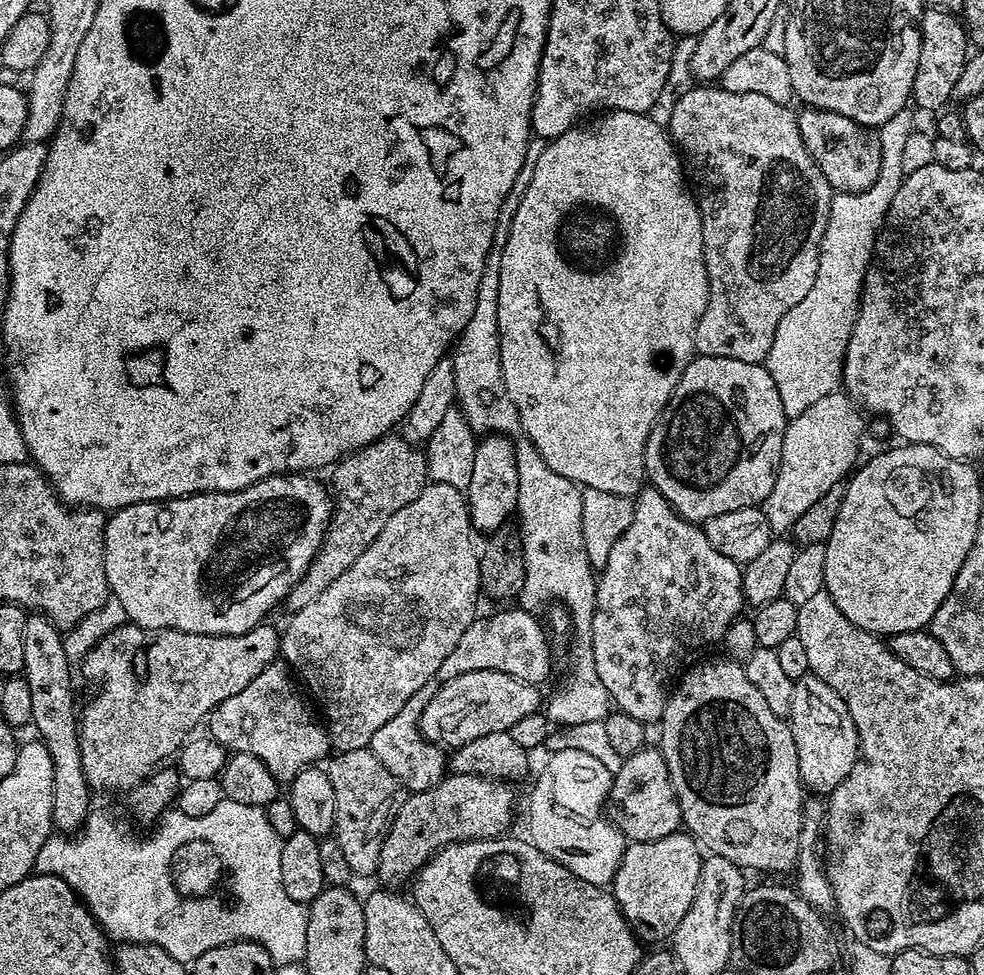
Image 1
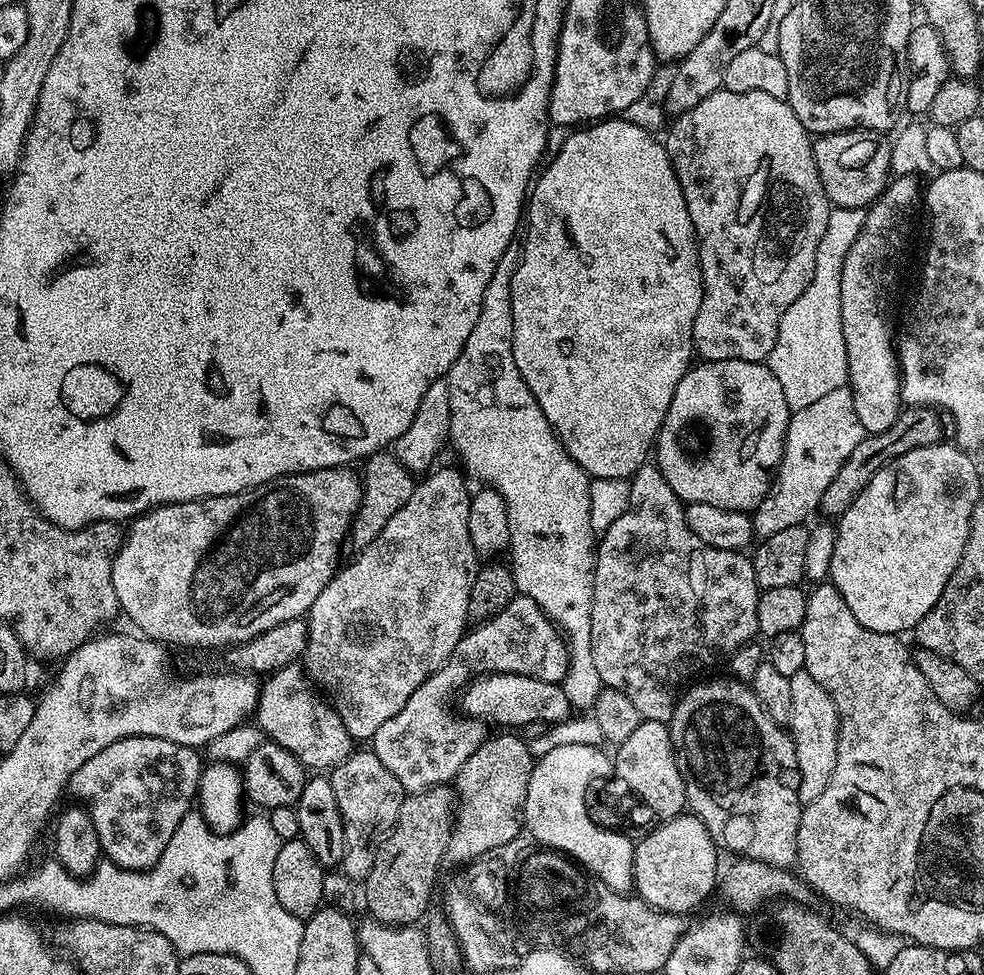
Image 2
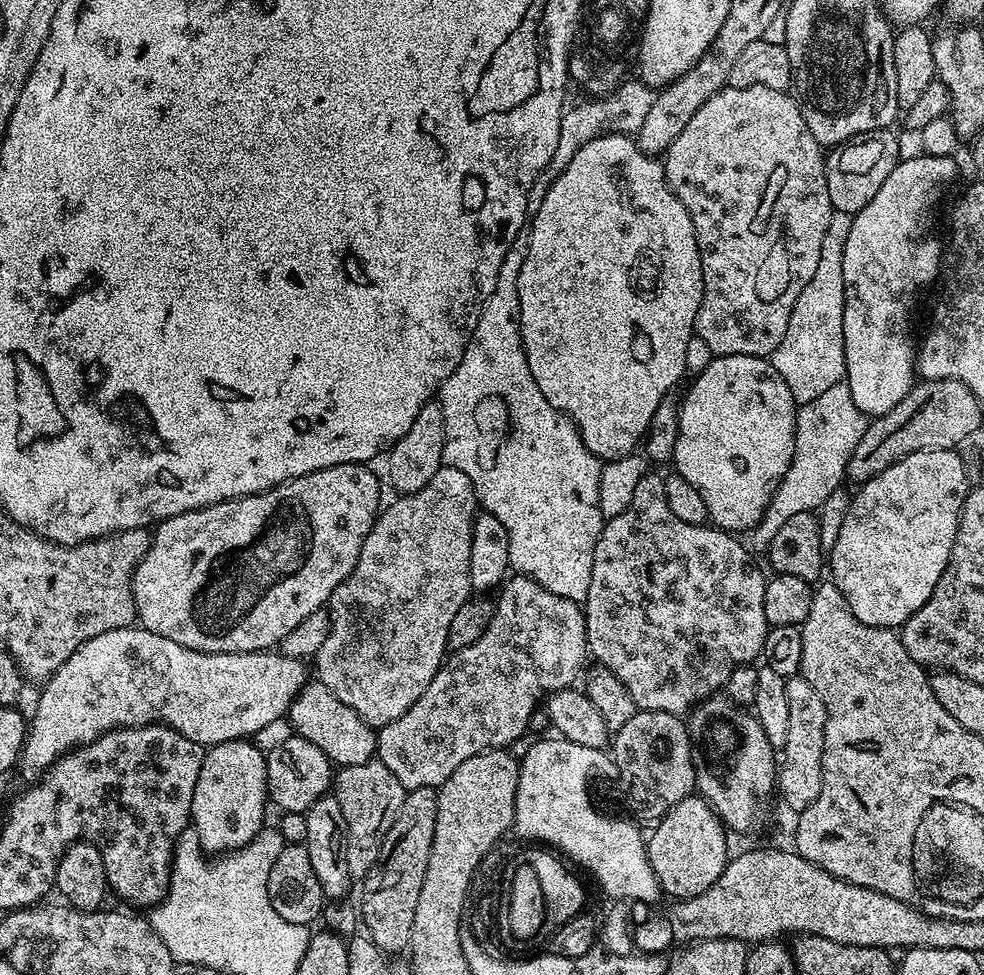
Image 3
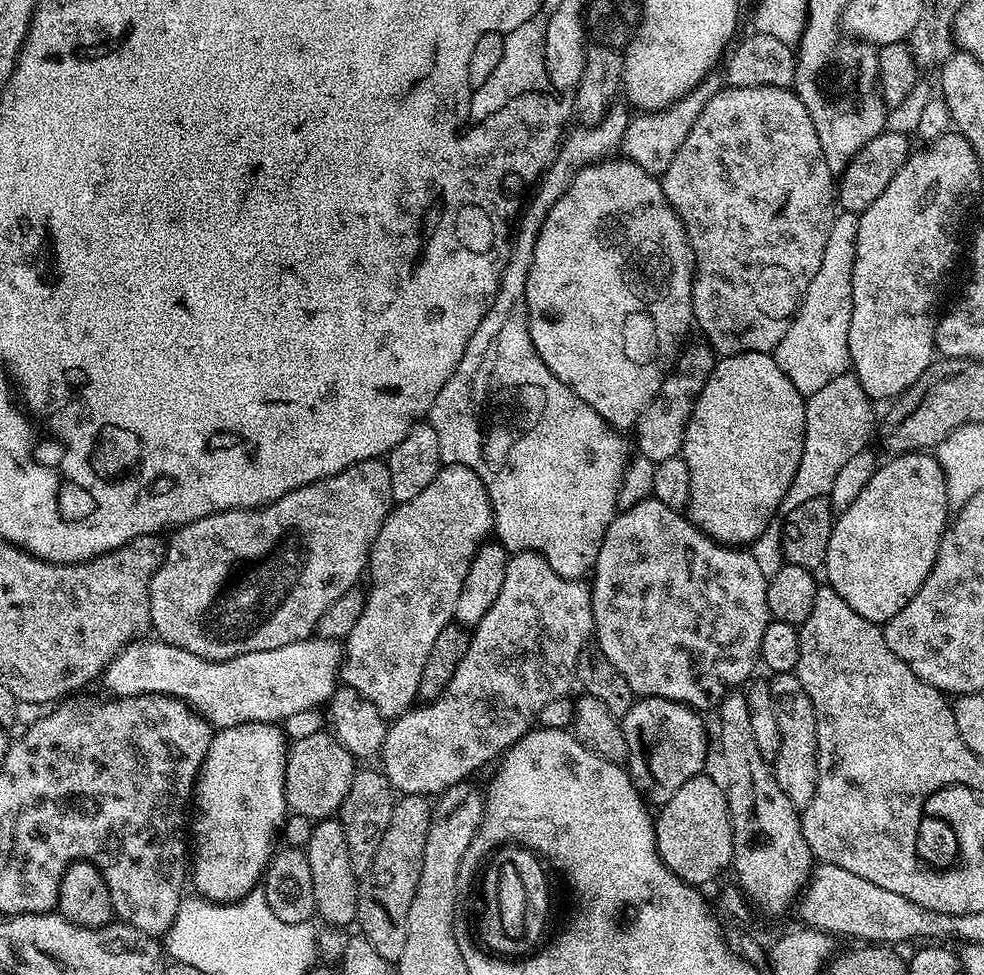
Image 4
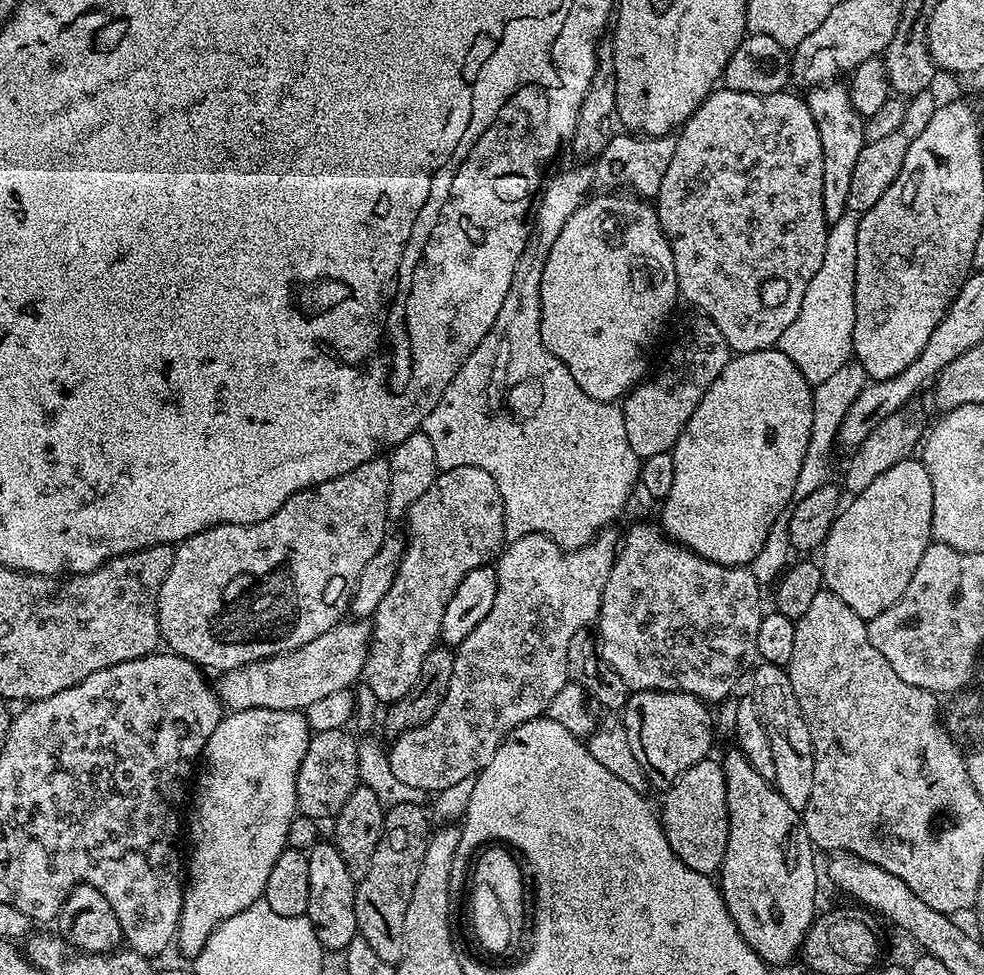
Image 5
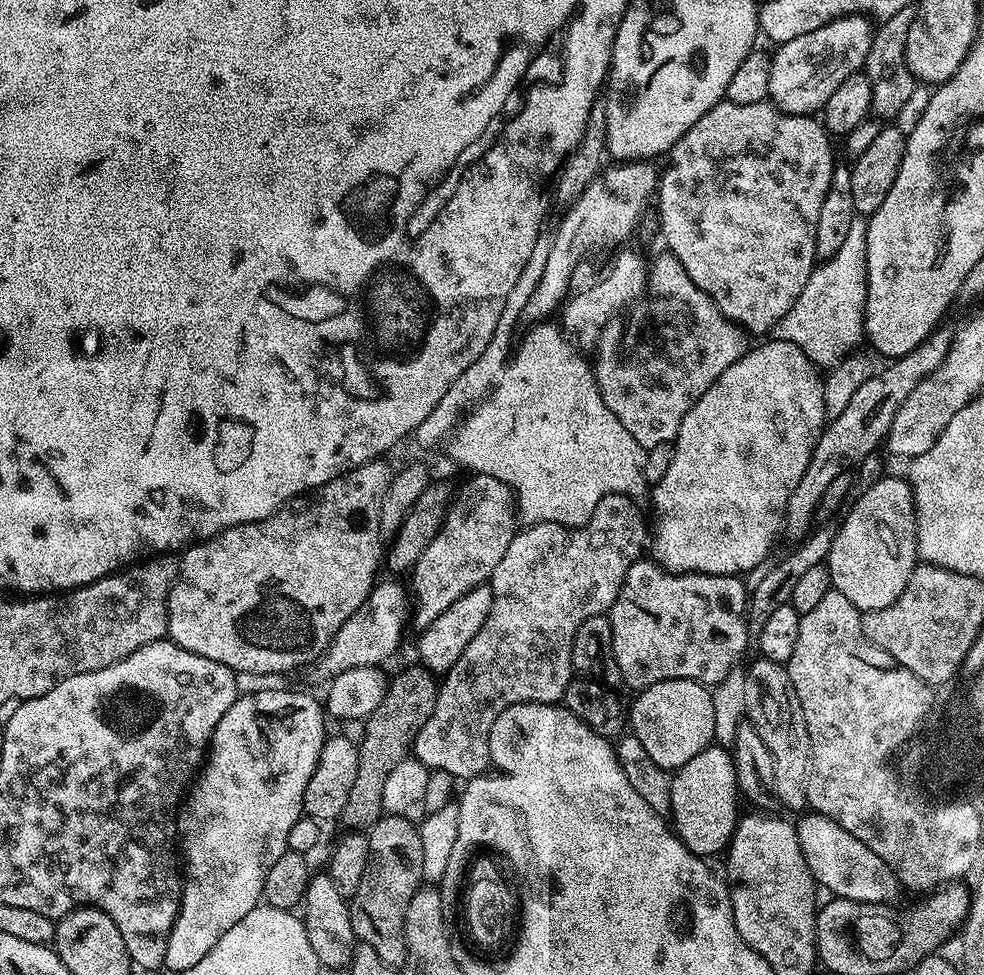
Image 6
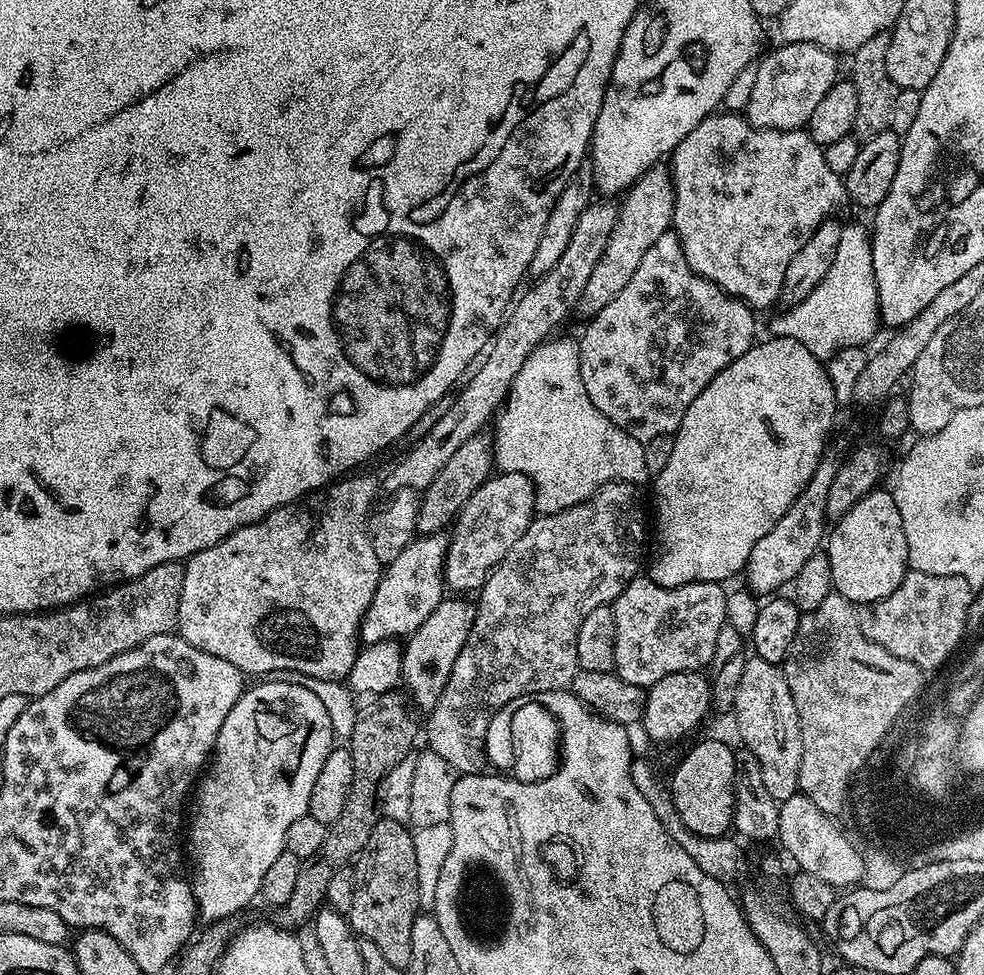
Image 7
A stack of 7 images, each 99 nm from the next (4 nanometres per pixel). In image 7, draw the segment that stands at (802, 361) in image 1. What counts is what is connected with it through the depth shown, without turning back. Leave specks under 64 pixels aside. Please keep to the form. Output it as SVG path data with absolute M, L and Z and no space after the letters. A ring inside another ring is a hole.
M844 224L838 254L830 271L802 302L783 309L781 316L772 320L772 336L794 338L802 342L810 354L822 361L829 361L844 348L859 348L881 327L878 306L878 286L874 282L874 254L872 233L860 224Z

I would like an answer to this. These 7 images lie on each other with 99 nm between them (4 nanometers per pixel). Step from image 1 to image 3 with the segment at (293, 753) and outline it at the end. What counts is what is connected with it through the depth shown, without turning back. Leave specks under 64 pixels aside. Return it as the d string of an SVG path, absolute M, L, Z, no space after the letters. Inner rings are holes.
M309 682L304 685L289 706L286 719L295 735L317 744L333 765L340 768L358 766L377 755L377 729L367 724L354 710L350 710L346 702L334 698L334 694L330 694L330 690L326 690L326 686L319 682Z

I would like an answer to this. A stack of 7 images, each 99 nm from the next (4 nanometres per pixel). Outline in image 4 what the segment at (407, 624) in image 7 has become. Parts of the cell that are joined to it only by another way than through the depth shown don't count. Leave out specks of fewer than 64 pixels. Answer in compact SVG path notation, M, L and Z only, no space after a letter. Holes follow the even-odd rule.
M144 638L127 644L109 662L102 681L116 698L146 695L183 700L219 730L235 724L276 724L288 720L290 714L327 705L338 687L341 663L341 645L323 638L290 642L274 650L258 650L229 660L203 660L173 644Z

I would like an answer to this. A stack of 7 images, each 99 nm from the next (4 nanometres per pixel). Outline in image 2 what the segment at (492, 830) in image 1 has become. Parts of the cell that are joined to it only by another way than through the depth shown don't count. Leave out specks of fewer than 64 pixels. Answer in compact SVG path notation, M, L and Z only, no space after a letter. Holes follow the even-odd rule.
M436 784L421 792L405 795L398 810L396 825L384 837L380 849L374 858L374 870L362 882L362 900L368 903L368 913L373 919L389 925L415 925L416 920L425 919L424 911L432 900L432 891L436 888L436 875L440 872L440 863L445 863L448 855L448 843L452 837L452 821L456 815L456 793L448 784Z

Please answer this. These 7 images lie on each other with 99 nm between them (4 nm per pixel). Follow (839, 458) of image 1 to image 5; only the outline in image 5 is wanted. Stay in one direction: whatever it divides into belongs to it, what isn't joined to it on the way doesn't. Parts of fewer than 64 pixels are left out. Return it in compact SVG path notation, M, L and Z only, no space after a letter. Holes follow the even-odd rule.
M849 362L842 366L842 370L836 371L826 382L815 385L812 393L812 409L814 410L814 422L812 423L812 441L806 448L806 458L802 460L802 470L798 472L796 483L796 500L806 498L806 494L814 494L822 485L829 483L828 471L832 468L832 444L837 443L842 420L854 406L854 400L858 394L862 394L865 384L869 383L866 370L858 362Z

